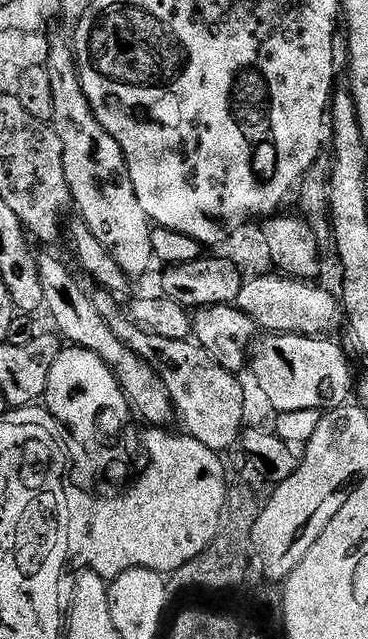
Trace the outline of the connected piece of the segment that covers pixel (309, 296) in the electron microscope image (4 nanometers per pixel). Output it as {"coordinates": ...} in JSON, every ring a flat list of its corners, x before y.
{"coordinates":[[268,274,248,279,240,290,235,304,271,334,323,336,343,322,338,299,317,285,281,274]]}

